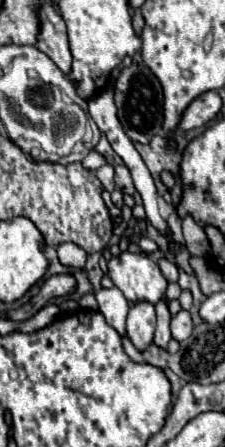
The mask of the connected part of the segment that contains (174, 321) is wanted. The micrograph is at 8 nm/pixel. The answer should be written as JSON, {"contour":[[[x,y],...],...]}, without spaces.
{"contour":[[[179,310],[179,314],[175,314],[171,318],[171,334],[175,340],[185,340],[187,336],[191,336],[193,324],[191,324],[191,316],[187,310]]]}

